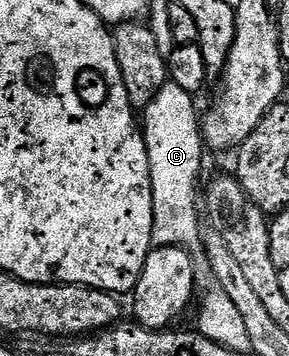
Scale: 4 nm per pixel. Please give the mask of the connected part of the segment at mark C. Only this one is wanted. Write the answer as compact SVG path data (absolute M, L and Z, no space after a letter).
M167 82L163 87L160 88L159 94L155 96L148 104L148 106L142 111L141 116L143 116L143 122L141 121L141 133L144 140L144 148L147 150L147 158L148 158L148 178L151 184L151 196L152 196L152 226L151 226L151 242L153 244L153 248L183 248L187 252L192 254L194 259L194 265L196 267L204 267L206 265L206 258L204 256L204 252L202 250L202 237L203 230L199 228L199 220L201 224L201 218L199 215L199 204L195 202L195 180L201 170L201 162L203 160L203 150L205 151L205 144L203 141L203 137L200 133L200 121L199 114L197 116L195 112L195 108L193 106L194 97L178 86L178 84Z

